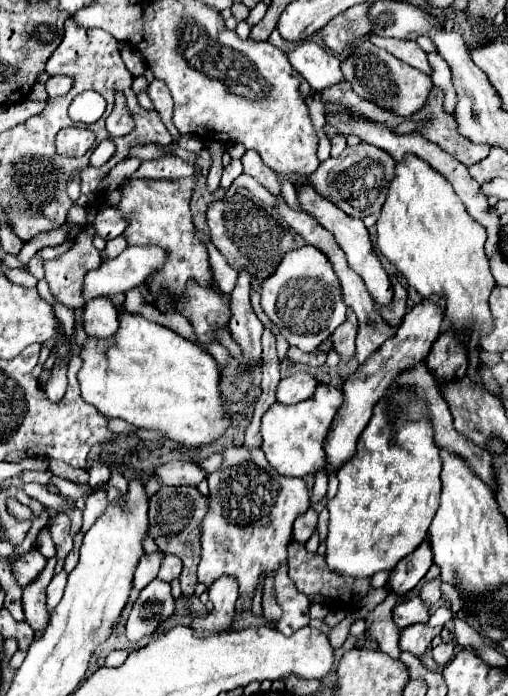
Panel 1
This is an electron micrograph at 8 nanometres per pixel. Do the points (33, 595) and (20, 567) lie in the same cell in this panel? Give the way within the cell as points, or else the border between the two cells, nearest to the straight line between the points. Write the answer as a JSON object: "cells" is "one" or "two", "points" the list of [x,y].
{"cells":"two","points":[[23,588],[32,585],[33,581],[36,581],[37,577],[41,576],[41,573],[43,572],[43,569],[45,569],[47,564],[46,559]]}

